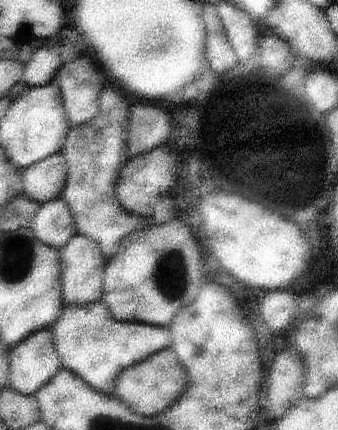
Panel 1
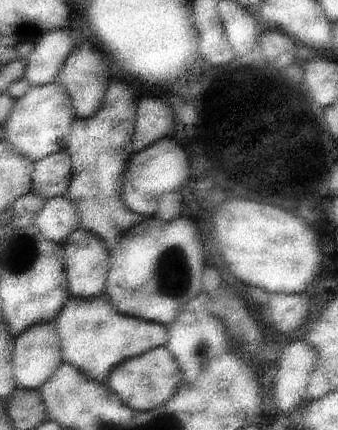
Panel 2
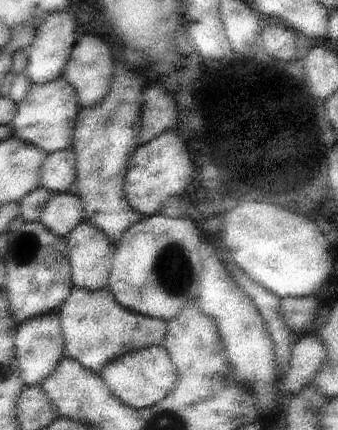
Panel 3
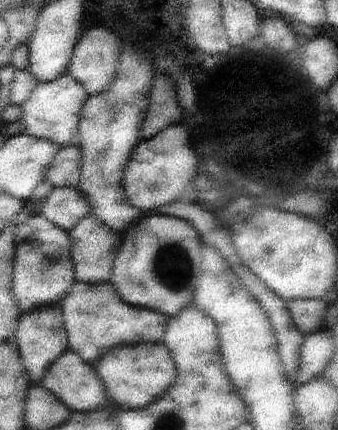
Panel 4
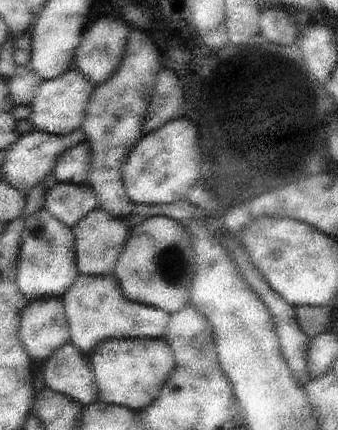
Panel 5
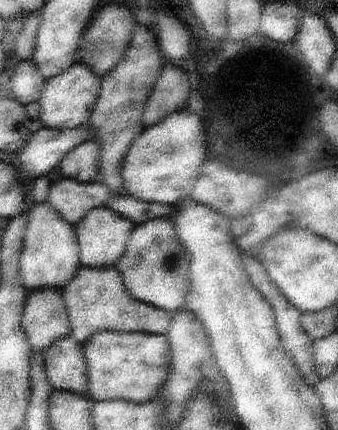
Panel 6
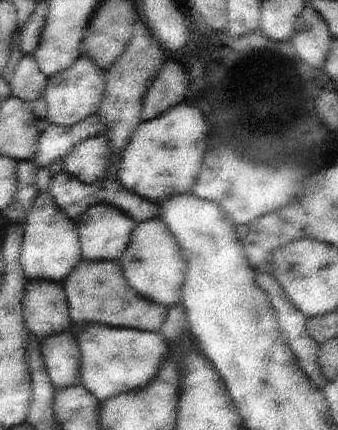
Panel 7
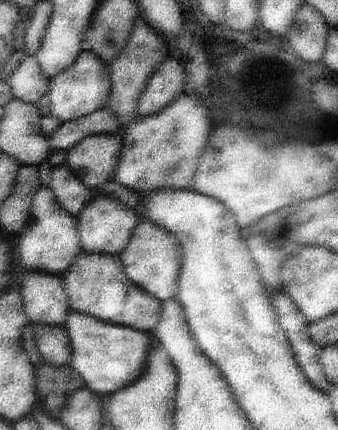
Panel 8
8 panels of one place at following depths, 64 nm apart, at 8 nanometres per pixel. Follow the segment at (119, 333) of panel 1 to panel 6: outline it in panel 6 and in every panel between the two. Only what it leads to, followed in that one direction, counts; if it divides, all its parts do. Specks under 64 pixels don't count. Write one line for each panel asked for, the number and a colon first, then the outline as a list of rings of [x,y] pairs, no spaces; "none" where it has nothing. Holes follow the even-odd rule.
2: [[[107,294],[97,298],[71,298],[57,318],[57,330],[63,350],[63,364],[71,364],[85,372],[87,378],[109,384],[109,376],[123,360],[147,354],[159,346],[167,346],[171,334],[165,324],[137,320],[115,312]]]
3: [[[113,286],[107,290],[85,290],[75,288],[69,302],[63,304],[63,310],[59,312],[61,326],[63,326],[63,338],[65,338],[65,354],[67,358],[79,360],[85,368],[93,370],[95,374],[101,374],[109,362],[119,358],[121,354],[127,354],[131,350],[139,350],[145,346],[161,346],[167,338],[167,322],[161,318],[149,318],[143,314],[129,312],[121,308],[115,302]]]
4: [[[75,282],[75,288],[61,304],[63,308],[63,324],[67,326],[69,350],[79,352],[79,356],[97,366],[103,354],[115,346],[133,346],[133,344],[161,344],[163,334],[167,334],[169,316],[129,306],[119,300],[115,294],[115,284],[85,284]]]
5: [[[117,274],[113,276],[79,276],[75,286],[63,296],[67,306],[67,318],[71,322],[71,342],[77,344],[85,356],[93,354],[97,346],[111,338],[139,338],[139,340],[161,340],[167,334],[169,314],[161,308],[145,306],[139,302],[129,302],[119,286]]]
6: [[[81,268],[77,278],[69,286],[65,286],[65,298],[67,298],[67,308],[71,314],[71,336],[85,346],[91,342],[91,338],[99,332],[127,332],[127,334],[155,334],[155,336],[165,336],[169,332],[169,324],[173,314],[155,308],[145,302],[133,300],[123,284],[121,276],[117,274],[115,268]]]

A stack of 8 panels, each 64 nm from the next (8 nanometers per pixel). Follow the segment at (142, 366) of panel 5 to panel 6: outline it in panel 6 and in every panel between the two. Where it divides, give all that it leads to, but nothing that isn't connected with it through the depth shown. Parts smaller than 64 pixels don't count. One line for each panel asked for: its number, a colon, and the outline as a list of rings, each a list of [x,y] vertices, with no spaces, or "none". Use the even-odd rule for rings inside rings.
6: [[[99,332],[83,348],[89,366],[89,396],[95,402],[125,400],[133,404],[143,404],[149,402],[165,384],[171,360],[171,346],[167,336],[139,332]]]

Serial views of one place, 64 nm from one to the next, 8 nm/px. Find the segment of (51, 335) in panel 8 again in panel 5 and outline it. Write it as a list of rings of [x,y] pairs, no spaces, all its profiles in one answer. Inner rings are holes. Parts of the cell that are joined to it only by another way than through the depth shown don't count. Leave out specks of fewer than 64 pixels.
[[[67,342],[63,348],[51,354],[41,368],[49,390],[65,394],[85,408],[99,402],[97,374],[91,360],[77,344]]]

